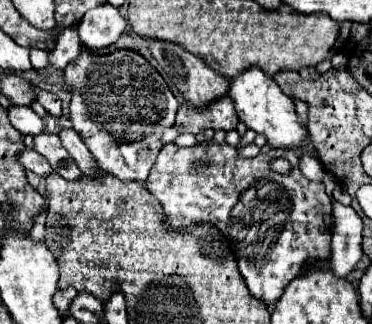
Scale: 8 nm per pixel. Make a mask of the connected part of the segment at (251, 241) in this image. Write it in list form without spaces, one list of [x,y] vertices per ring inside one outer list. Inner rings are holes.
[[[214,140],[200,142],[192,148],[178,148],[176,144],[166,144],[158,160],[154,162],[150,176],[146,180],[146,188],[152,196],[160,200],[164,206],[164,214],[168,218],[168,224],[178,230],[186,228],[190,224],[214,224],[222,230],[222,234],[230,240],[234,256],[238,260],[240,274],[244,276],[244,282],[252,296],[264,300],[266,304],[276,302],[286,284],[304,272],[304,268],[324,262],[330,256],[330,226],[332,226],[332,202],[324,190],[324,184],[312,182],[302,174],[274,174],[268,168],[268,162],[272,160],[272,154],[258,154],[256,158],[244,160],[236,154],[236,148],[224,144],[218,144]],[[204,160],[210,166],[204,174],[194,174],[192,162]]]

